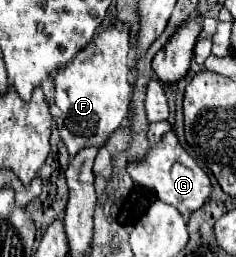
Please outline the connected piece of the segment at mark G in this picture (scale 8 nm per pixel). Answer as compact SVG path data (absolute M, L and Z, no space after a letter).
M167 132L159 144L155 144L153 148L149 148L149 152L145 154L145 158L141 162L131 162L127 164L127 172L129 176L153 190L157 194L159 200L163 200L165 204L175 206L183 216L199 210L211 196L211 182L209 176L203 172L203 168L185 152L185 148L179 144L175 132Z

